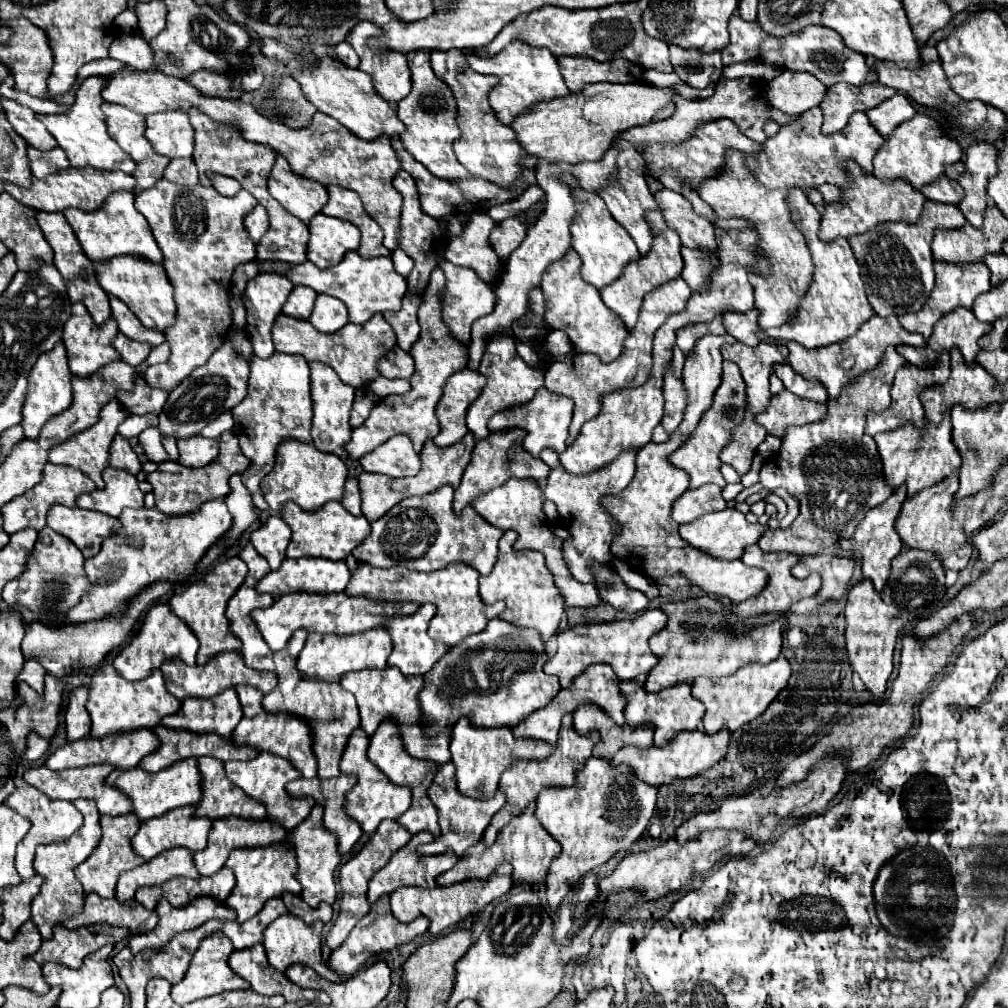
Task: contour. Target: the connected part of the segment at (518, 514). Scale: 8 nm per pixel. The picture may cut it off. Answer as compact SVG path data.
M510 479L508 483L504 483L502 487L496 487L480 497L476 497L472 501L472 507L478 511L480 517L484 517L490 525L502 529L502 531L516 531L518 533L518 539L516 539L513 548L516 551L522 551L522 549L534 549L534 551L540 551L544 557L546 557L546 563L548 563L548 569L552 571L554 575L554 583L560 591L560 595L564 597L564 603L568 607L592 607L592 605L598 605L600 603L600 597L598 597L598 591L594 585L584 585L584 583L578 583L572 573L568 571L566 567L566 561L564 561L564 553L562 553L562 541L556 539L550 529L548 529L548 521L546 521L546 515L542 511L542 491L538 487L536 481L532 479Z

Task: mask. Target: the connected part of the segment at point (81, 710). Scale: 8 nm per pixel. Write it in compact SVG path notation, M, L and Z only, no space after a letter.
M78 687L70 693L70 703L66 707L66 731L70 741L86 737L90 731L90 715L84 707L86 697L88 697L86 687Z

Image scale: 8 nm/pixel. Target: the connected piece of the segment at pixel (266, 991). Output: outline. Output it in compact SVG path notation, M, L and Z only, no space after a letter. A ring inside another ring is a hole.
M264 945L250 947L248 951L234 951L228 959L228 965L260 995L284 995L286 1001L318 1001L322 1005L330 1005L330 997L324 991L300 989L290 983L286 975L272 971L266 961Z

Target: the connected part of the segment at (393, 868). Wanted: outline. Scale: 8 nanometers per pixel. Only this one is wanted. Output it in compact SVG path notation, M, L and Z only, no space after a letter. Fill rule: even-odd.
M416 833L408 847L402 847L400 851L396 851L396 855L392 855L390 863L386 867L382 867L372 879L370 879L370 885L368 885L368 901L370 903L376 903L376 899L380 899L384 893L394 893L396 889L400 887L426 887L426 889L432 889L436 887L436 877L448 869L452 869L456 863L458 863L458 857L452 853L452 851L446 851L446 853L440 853L440 855L418 855L416 853L416 847L422 845L422 843L430 843L434 841L434 837L430 833Z

